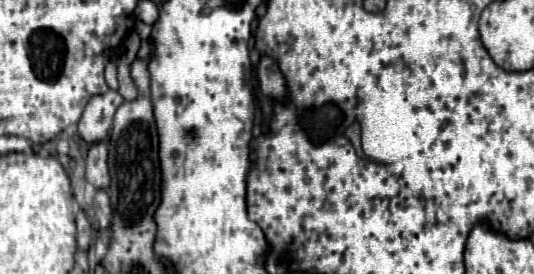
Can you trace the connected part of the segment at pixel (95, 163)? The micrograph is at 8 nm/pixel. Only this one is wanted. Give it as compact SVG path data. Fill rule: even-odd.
M103 141L93 143L87 153L87 181L93 187L109 187L109 169L107 169L107 145Z

